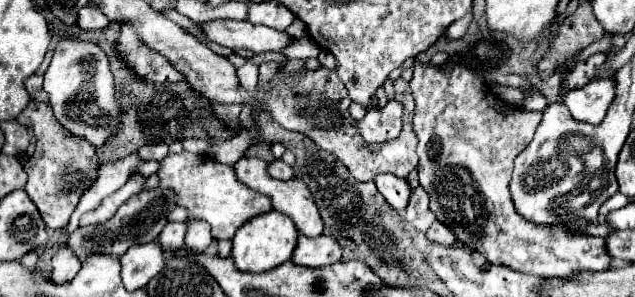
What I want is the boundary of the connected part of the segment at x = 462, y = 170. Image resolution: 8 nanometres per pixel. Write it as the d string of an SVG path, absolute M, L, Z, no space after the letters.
M415 62L413 78L409 84L415 98L413 126L419 138L417 144L419 182L431 198L429 208L435 212L437 220L449 226L465 246L475 246L477 250L481 250L481 254L485 254L489 262L499 262L513 270L535 274L541 278L549 278L549 276L573 278L575 272L585 272L585 270L603 272L611 268L613 258L607 254L607 246L603 238L567 236L567 234L557 234L553 238L549 236L547 226L533 226L531 222L515 214L511 194L509 194L513 160L533 140L535 130L541 122L541 112L527 112L499 100L495 94L487 90L481 78L473 76L465 66L459 64L443 70L431 64Z

